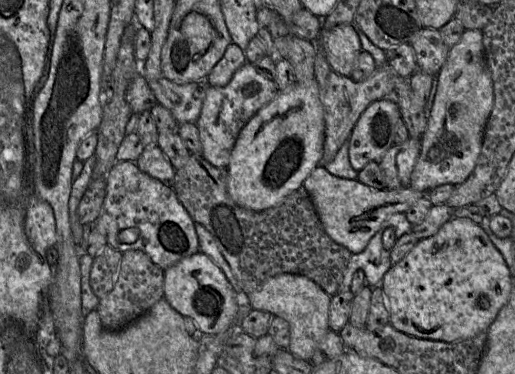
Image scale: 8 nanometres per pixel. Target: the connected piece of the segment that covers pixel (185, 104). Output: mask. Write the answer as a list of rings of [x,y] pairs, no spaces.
[[[142,75],[158,103],[166,107],[179,123],[194,123],[200,116],[206,89],[211,86],[207,81],[176,83],[166,77],[149,79]]]

